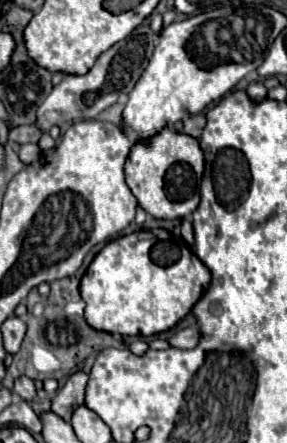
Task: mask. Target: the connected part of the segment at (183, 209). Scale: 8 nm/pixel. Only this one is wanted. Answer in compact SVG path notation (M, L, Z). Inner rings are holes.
M164 127L150 143L136 141L126 159L126 185L138 199L138 205L156 219L188 217L200 201L200 179L204 161L200 161L198 139Z

